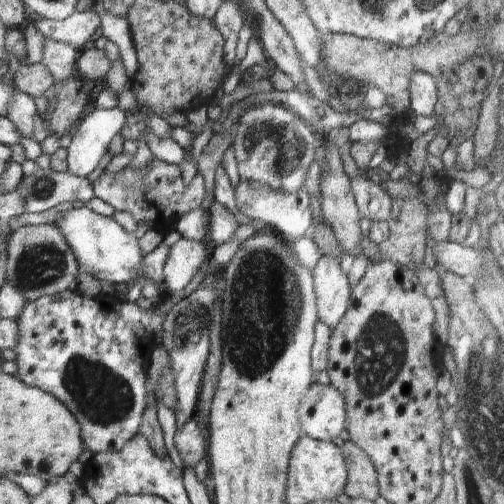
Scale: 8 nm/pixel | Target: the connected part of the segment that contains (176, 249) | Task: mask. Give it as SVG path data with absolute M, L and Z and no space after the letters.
M180 237L170 248L163 266L165 294L180 292L194 278L206 258L210 257L209 242L196 242Z

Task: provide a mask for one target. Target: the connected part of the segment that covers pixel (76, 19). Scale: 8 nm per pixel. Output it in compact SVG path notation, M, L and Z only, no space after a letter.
M94 10L74 11L68 18L53 21L40 17L36 28L49 39L73 46L76 52L82 52L91 45L90 36L101 26L101 18Z

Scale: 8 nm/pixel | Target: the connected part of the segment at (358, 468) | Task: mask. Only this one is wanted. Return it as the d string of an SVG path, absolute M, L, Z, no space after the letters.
M350 440L344 441L340 450L347 466L347 481L343 493L351 499L374 501L379 496L377 474L368 455Z

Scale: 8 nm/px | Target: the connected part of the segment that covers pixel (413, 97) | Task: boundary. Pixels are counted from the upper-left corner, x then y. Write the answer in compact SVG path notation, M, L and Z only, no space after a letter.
M416 71L409 78L410 109L416 115L432 116L438 103L439 90L435 78L424 71Z

